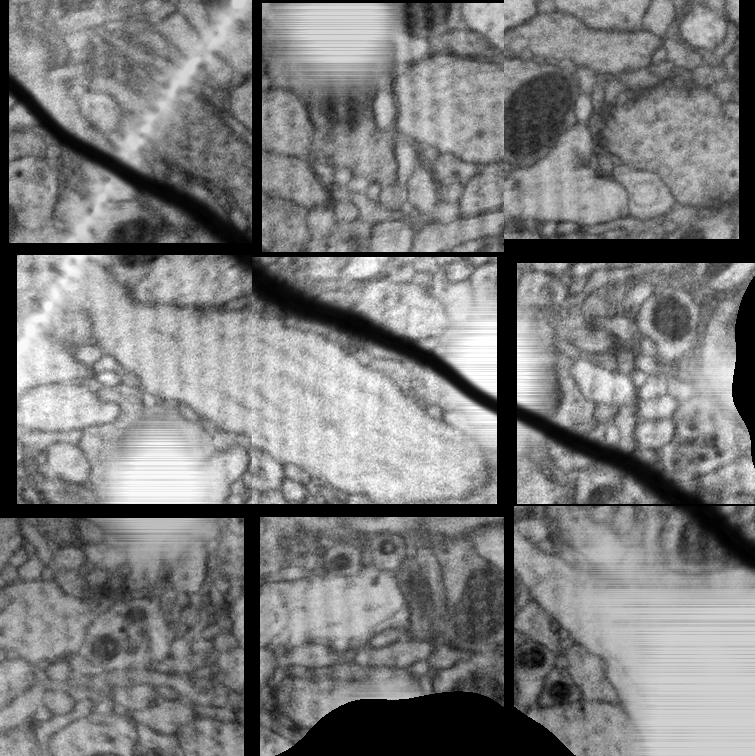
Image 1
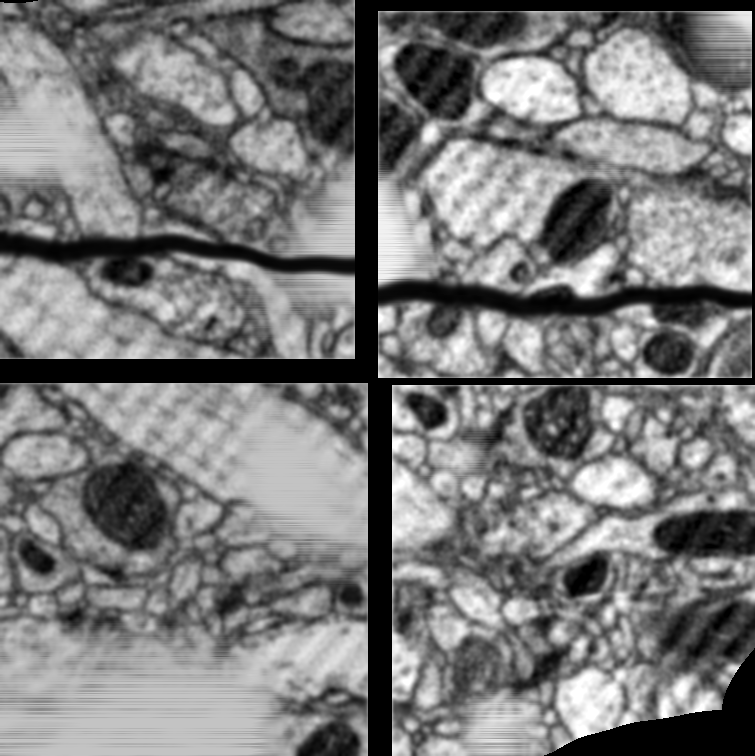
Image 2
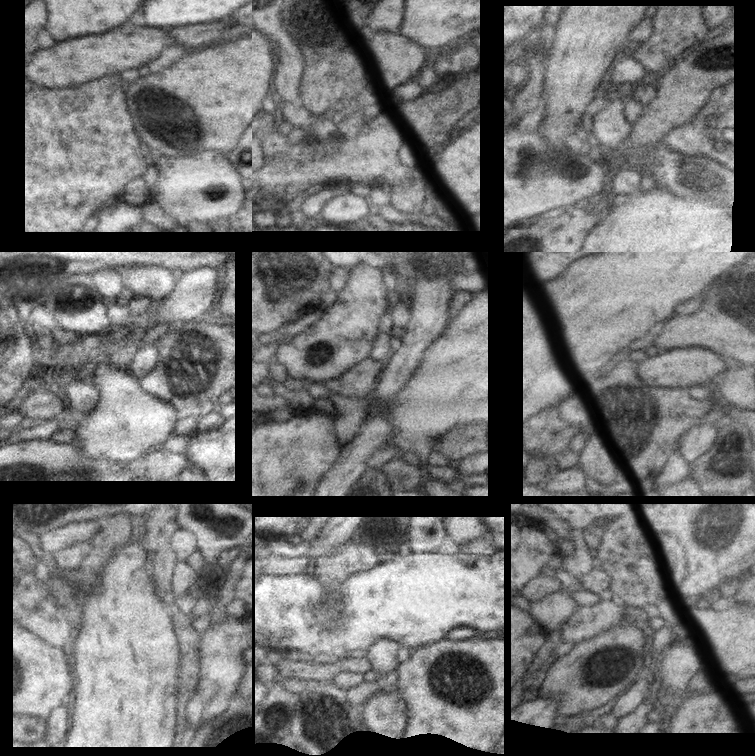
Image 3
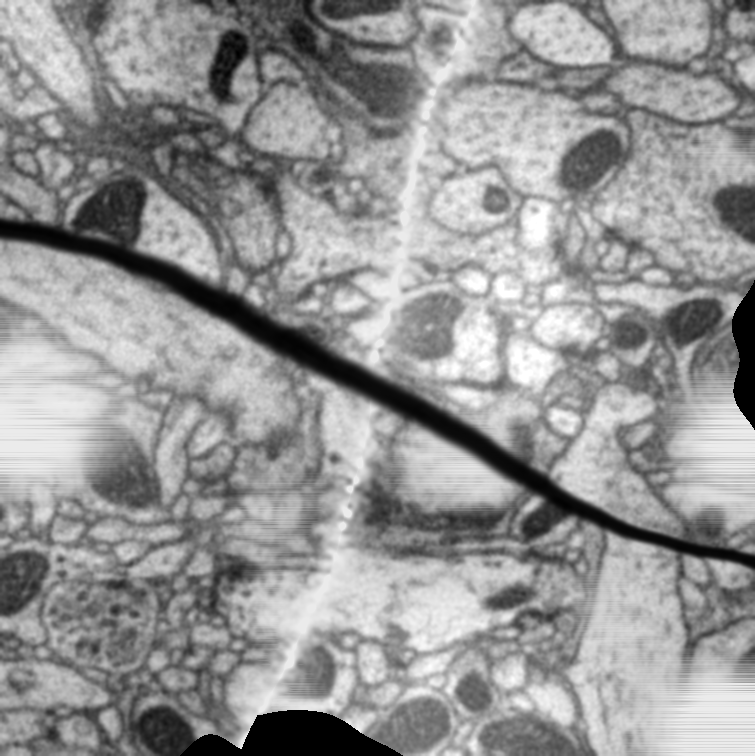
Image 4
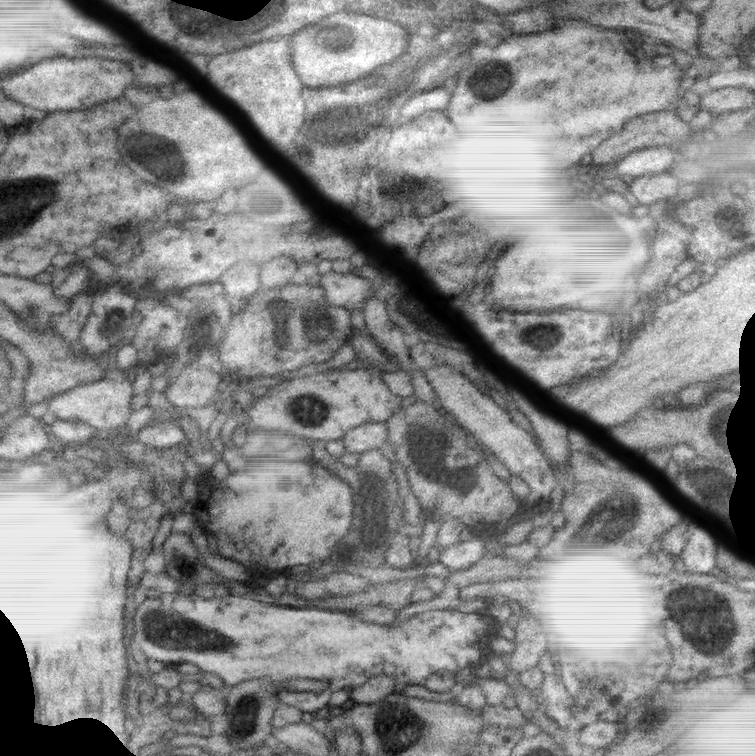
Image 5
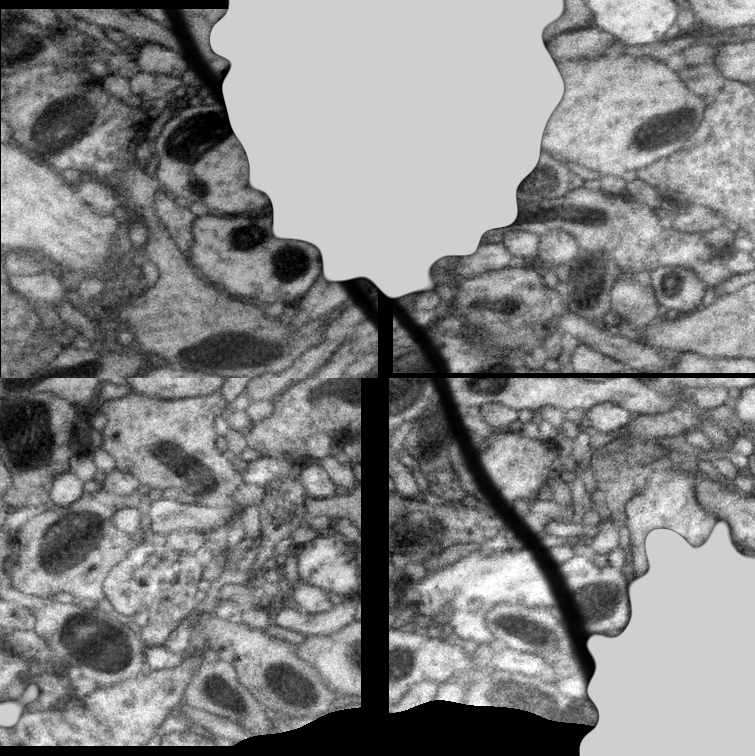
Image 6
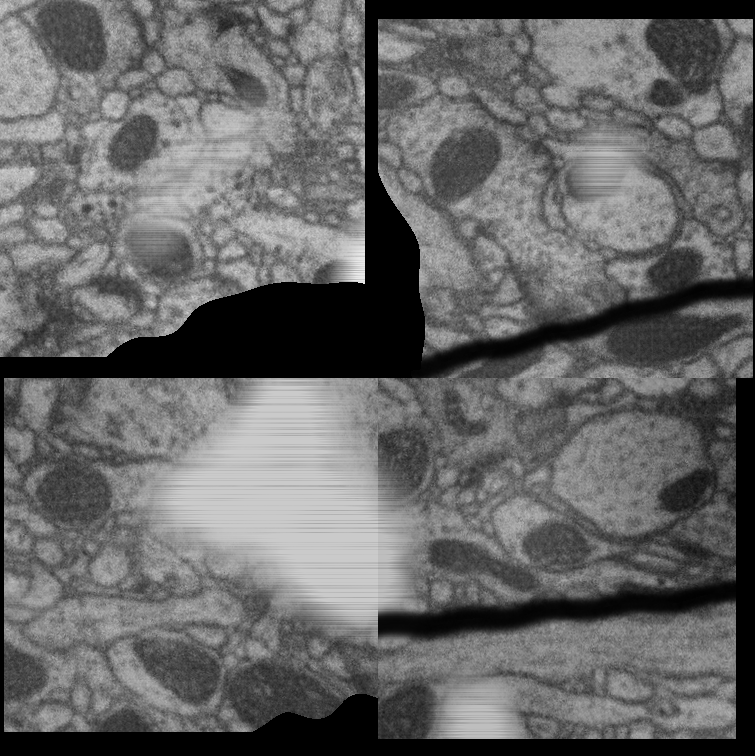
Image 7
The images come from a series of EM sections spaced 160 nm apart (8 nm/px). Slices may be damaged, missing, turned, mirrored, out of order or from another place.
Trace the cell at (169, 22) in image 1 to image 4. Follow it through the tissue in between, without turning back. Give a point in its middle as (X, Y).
(275, 67)

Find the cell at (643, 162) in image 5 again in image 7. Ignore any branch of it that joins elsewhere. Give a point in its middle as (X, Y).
(654, 47)

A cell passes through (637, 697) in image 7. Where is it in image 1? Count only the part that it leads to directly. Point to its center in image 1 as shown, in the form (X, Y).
(484, 278)

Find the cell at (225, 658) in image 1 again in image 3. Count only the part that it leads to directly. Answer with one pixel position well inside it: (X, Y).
(550, 613)

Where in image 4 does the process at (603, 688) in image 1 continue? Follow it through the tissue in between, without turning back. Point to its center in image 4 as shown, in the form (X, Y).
(510, 674)

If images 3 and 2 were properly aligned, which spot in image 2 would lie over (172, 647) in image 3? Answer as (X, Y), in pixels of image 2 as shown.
(642, 696)

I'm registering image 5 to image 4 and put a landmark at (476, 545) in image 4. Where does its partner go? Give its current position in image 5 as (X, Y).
(254, 599)

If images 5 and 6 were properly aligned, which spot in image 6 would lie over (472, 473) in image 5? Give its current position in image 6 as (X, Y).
(311, 406)

